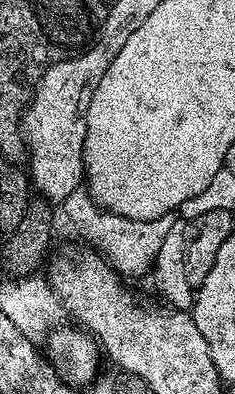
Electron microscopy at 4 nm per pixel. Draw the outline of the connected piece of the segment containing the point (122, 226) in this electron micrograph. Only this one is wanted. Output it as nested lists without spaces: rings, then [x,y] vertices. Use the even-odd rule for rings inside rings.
[[[80,188],[68,195],[68,199],[60,203],[67,221],[72,225],[75,233],[86,242],[92,244],[95,250],[101,251],[110,261],[115,270],[128,275],[148,274],[153,270],[157,255],[164,243],[168,230],[172,229],[180,217],[176,211],[162,215],[154,220],[128,219],[126,216],[108,212],[95,203],[89,190]]]

